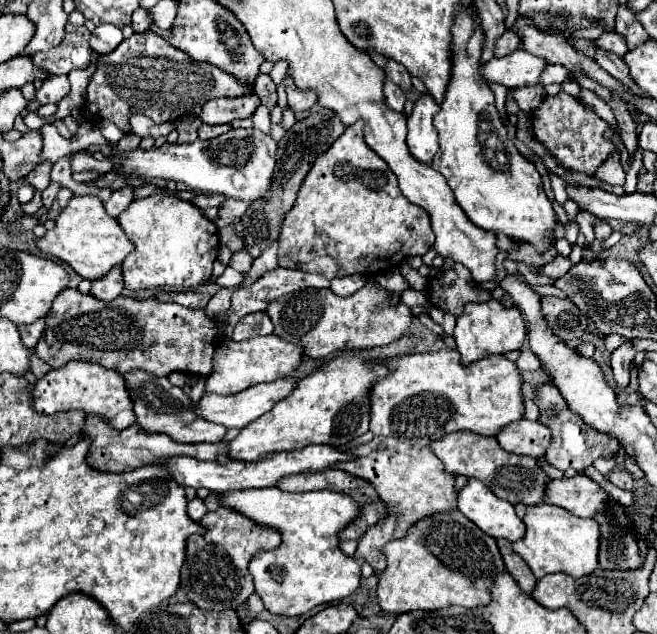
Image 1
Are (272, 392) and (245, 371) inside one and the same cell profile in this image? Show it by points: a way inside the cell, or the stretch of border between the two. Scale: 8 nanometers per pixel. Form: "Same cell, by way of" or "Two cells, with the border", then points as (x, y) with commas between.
Two cells, with the border (206, 394), (235, 395), (244, 391), (244, 389), (249, 389), (252, 385), (269, 383), (292, 375)

